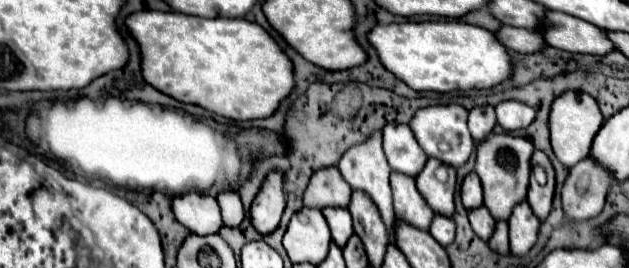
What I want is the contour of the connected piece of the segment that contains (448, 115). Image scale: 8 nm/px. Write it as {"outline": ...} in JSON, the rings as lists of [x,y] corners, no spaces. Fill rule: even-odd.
{"outline":[[[460,104],[428,106],[428,108],[420,108],[420,110],[414,114],[414,118],[412,118],[412,122],[410,122],[410,128],[412,128],[418,144],[422,146],[422,150],[428,152],[428,156],[438,158],[438,160],[442,160],[444,164],[450,164],[450,166],[458,168],[458,166],[462,166],[462,164],[470,158],[472,148],[474,148],[474,140],[472,140],[470,132],[468,132],[466,122],[468,122],[468,110],[466,110],[464,106],[460,106]],[[440,140],[444,140],[444,142],[450,144],[450,150],[448,150],[448,152],[438,150],[438,142],[440,142]]]}

